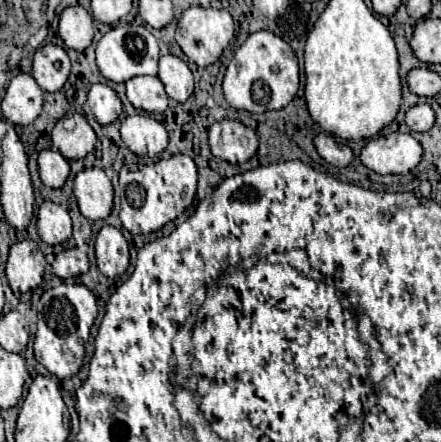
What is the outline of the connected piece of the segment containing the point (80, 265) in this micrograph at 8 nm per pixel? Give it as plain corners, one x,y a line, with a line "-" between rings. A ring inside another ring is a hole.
66,249
62,253
56,255
54,263
52,263
52,271
54,275
58,275
60,279
72,279
72,277
78,277
82,273
86,273
90,267
88,263
88,257
84,251
80,249

